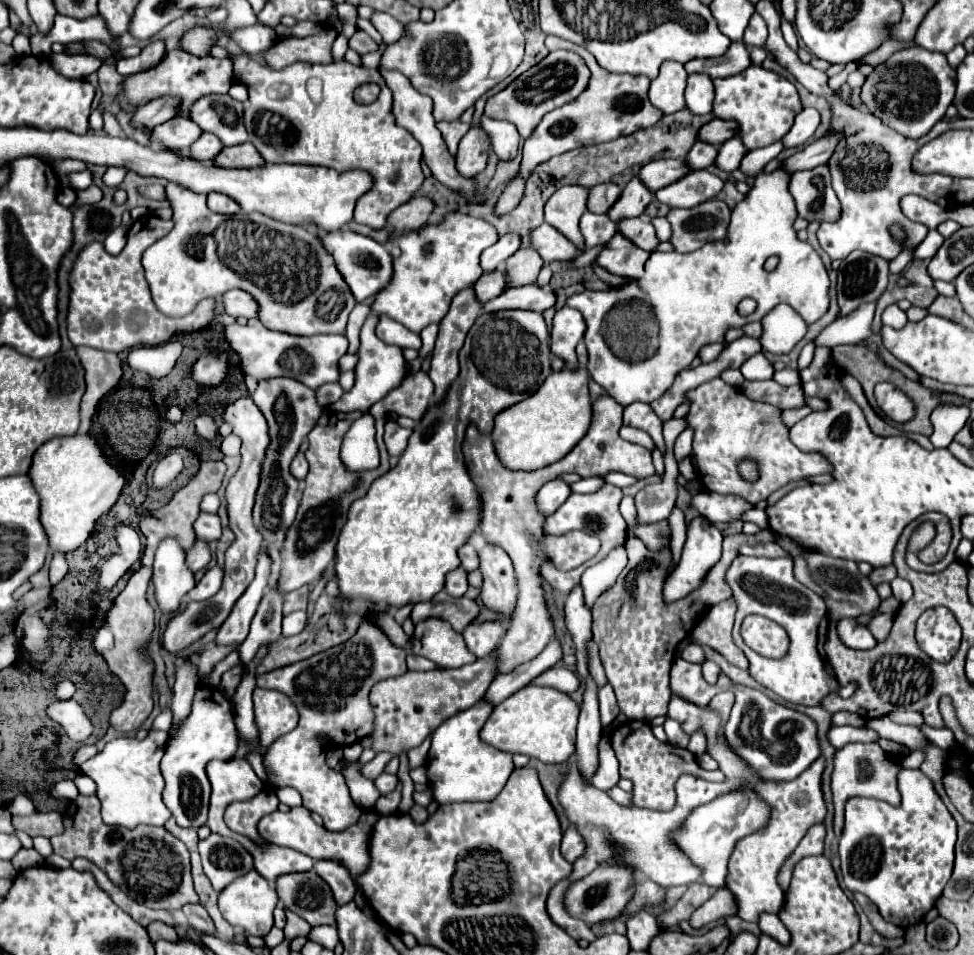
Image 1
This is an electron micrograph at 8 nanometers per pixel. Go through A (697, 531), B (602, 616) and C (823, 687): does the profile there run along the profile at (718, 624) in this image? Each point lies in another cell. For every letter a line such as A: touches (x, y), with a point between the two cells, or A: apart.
A: apart
B: touches (720, 601)
C: touches (732, 634)

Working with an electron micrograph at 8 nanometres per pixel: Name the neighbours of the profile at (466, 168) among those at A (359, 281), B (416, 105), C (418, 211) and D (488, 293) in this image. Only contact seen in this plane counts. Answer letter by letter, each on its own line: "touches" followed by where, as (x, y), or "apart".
A: apart
B: touches (459, 172)
C: apart
D: apart

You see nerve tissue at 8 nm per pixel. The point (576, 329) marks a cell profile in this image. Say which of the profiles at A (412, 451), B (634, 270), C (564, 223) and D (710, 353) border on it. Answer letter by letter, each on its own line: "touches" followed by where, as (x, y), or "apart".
A: touches (550, 342)
B: apart
C: apart
D: apart

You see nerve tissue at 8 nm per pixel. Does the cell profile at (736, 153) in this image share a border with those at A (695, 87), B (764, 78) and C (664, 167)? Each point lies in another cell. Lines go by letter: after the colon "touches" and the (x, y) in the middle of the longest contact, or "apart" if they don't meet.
A: apart
B: touches (742, 142)
C: apart

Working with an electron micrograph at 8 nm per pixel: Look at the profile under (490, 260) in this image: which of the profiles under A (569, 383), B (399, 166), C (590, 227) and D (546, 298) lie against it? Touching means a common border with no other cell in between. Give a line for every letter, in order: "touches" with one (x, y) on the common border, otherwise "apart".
A: apart
B: apart
C: apart
D: apart

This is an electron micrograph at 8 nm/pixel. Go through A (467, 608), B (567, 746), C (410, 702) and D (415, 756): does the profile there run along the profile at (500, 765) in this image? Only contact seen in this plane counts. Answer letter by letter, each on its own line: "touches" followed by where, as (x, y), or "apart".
A: apart
B: touches (489, 743)
C: touches (453, 715)
D: touches (428, 750)

